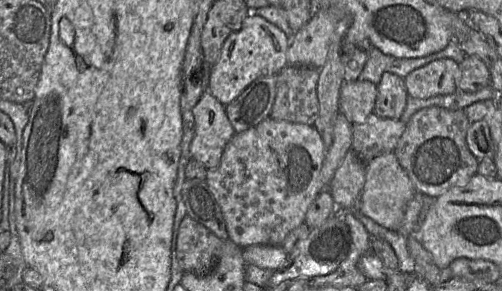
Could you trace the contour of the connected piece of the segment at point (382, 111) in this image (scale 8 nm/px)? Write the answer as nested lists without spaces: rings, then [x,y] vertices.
[[[384,72],[377,86],[374,113],[383,118],[399,120],[405,110],[408,96],[404,78]]]

